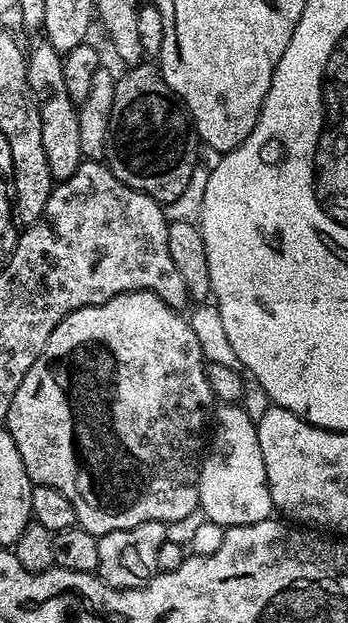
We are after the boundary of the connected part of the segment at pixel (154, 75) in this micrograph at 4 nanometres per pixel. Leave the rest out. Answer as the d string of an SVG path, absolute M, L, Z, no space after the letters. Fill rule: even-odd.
M143 61L127 71L130 71L127 75L119 74L114 84L109 146L104 162L124 185L165 205L176 201L188 188L199 162L196 132L182 100L166 84L155 64L153 67L149 61Z

